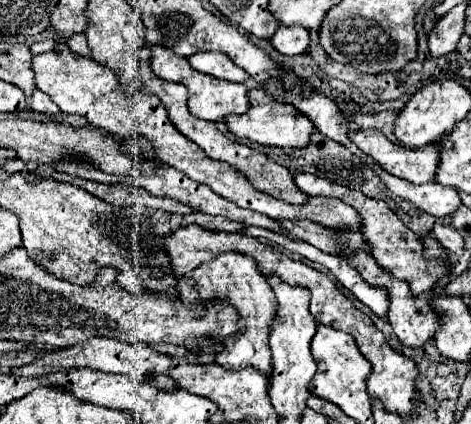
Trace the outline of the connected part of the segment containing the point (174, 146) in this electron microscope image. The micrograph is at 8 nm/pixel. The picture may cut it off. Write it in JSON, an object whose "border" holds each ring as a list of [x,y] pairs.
{"border":[[[57,43],[55,49],[35,55],[31,69],[35,71],[35,81],[37,87],[47,93],[53,103],[59,105],[63,113],[75,113],[85,119],[89,119],[95,127],[105,129],[111,135],[117,135],[119,139],[131,141],[137,137],[145,137],[151,143],[155,159],[161,163],[185,173],[189,179],[197,183],[209,185],[215,193],[219,193],[225,199],[231,199],[243,209],[259,211],[269,215],[275,221],[299,221],[307,219],[323,227],[337,227],[337,229],[359,229],[361,231],[361,215],[355,207],[347,207],[343,201],[335,197],[307,197],[307,203],[303,205],[291,205],[285,201],[279,201],[267,193],[257,191],[251,181],[237,169],[233,169],[225,161],[215,161],[207,157],[207,153],[195,145],[191,139],[187,139],[183,133],[175,129],[175,125],[169,121],[167,111],[163,103],[159,101],[157,95],[143,95],[139,93],[137,97],[129,97],[127,91],[119,85],[117,75],[95,61],[89,59],[75,59],[73,53],[63,45]]]}

